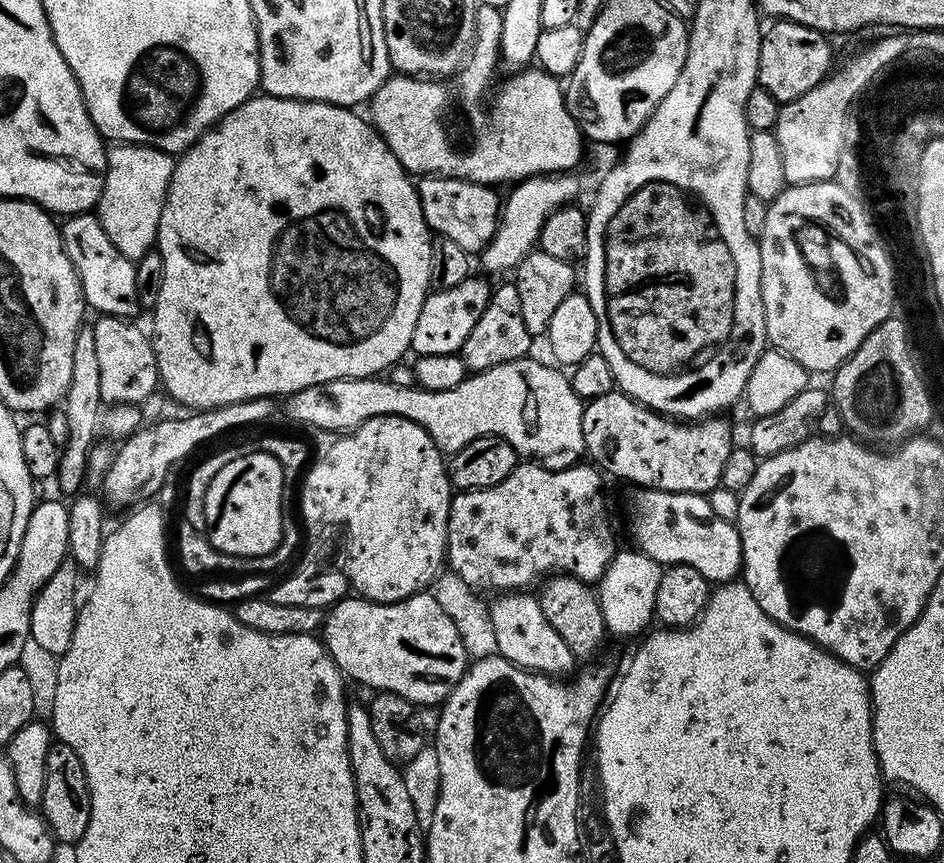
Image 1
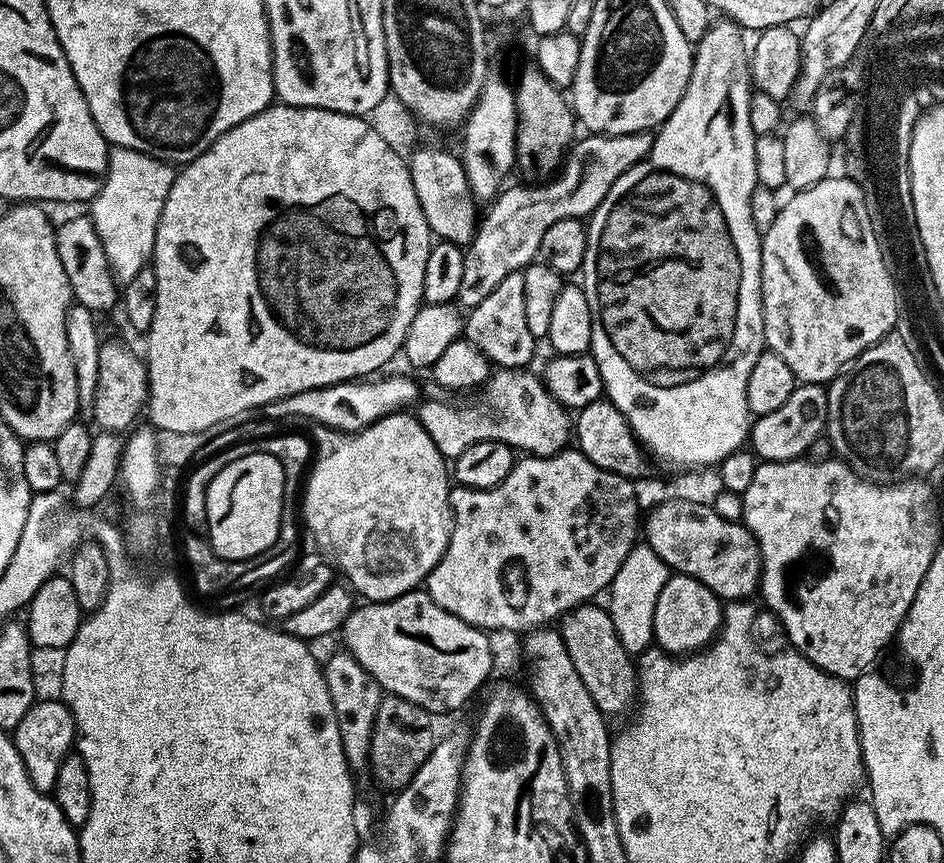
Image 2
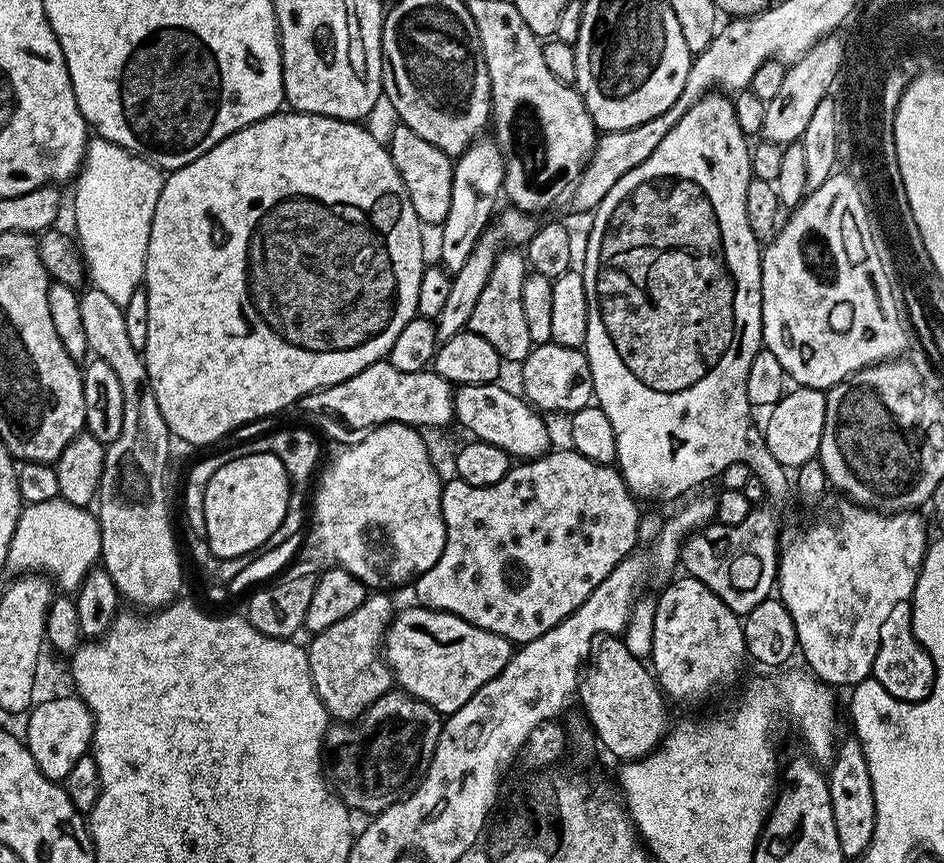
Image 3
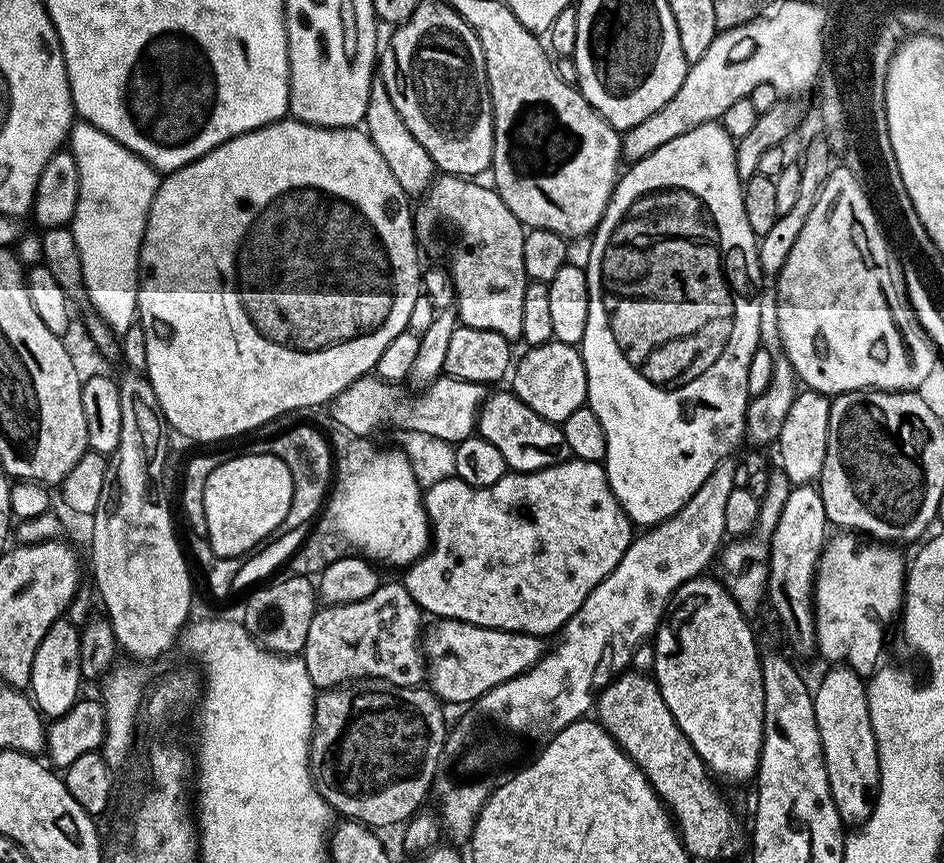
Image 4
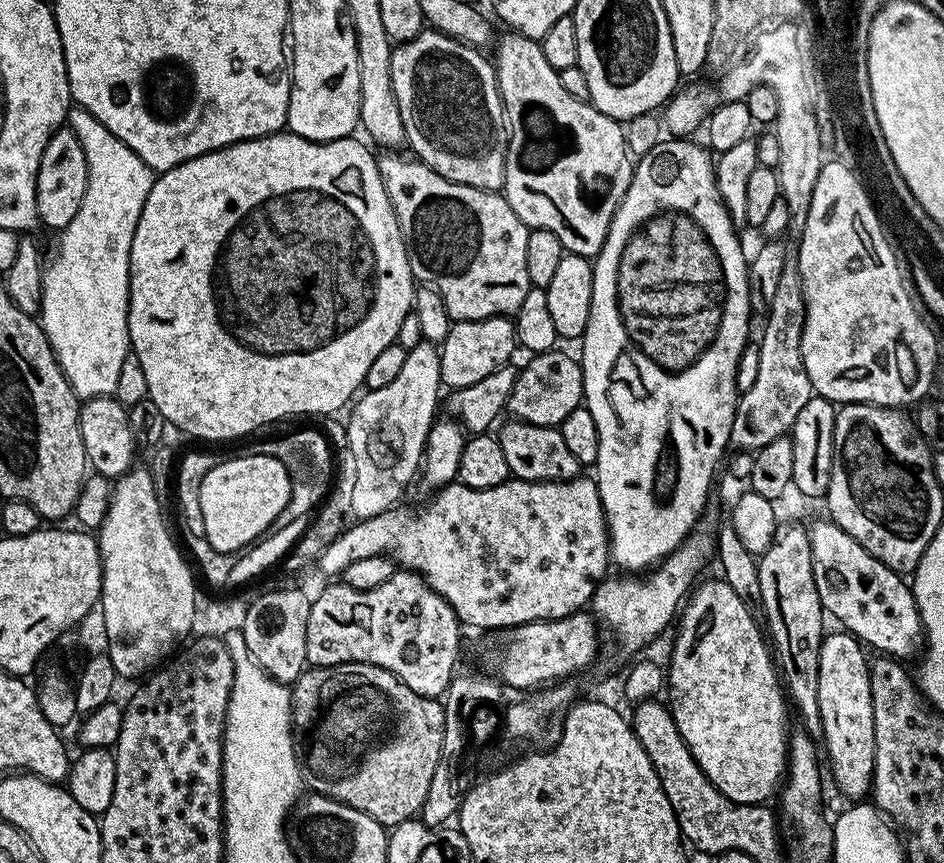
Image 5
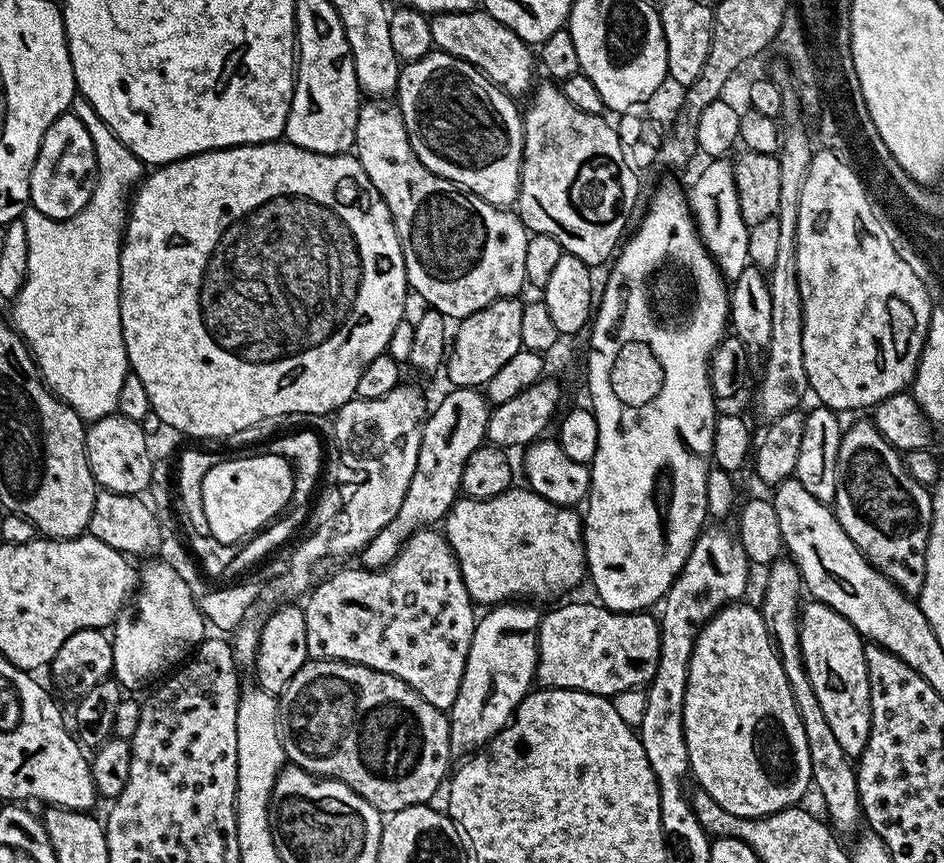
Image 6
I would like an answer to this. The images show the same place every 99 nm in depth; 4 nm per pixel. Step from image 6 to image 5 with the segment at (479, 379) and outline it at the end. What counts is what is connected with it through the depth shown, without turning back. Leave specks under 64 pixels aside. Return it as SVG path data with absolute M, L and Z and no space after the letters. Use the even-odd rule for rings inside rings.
M491 316L485 320L457 320L446 334L440 349L440 382L445 389L455 390L482 382L486 374L505 367L518 352L516 326L509 317Z

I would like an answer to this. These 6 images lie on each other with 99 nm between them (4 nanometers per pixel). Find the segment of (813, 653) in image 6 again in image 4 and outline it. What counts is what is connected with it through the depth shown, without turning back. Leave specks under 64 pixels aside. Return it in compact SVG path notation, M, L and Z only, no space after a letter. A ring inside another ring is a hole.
M832 666L814 688L814 718L820 731L830 794L841 825L863 826L872 816L880 792L880 763L868 709L868 689L861 673L847 666Z

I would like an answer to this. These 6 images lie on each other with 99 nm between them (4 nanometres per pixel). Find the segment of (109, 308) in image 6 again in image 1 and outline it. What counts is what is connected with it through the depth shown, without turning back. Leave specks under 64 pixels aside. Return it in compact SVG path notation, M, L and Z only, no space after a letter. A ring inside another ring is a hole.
M117 143L109 151L108 172L104 176L98 215L111 234L111 240L133 262L156 248L158 226L175 169L176 160L169 153L146 144Z

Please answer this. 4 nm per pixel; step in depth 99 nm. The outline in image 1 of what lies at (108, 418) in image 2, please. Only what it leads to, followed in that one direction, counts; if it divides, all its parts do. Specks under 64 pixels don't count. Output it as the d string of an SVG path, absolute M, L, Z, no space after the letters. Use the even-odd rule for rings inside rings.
M100 316L91 325L94 347L98 349L98 370L102 373L102 398L105 405L143 405L143 400L160 384L160 371L156 365L156 349L149 333L132 325L133 321L118 316Z

